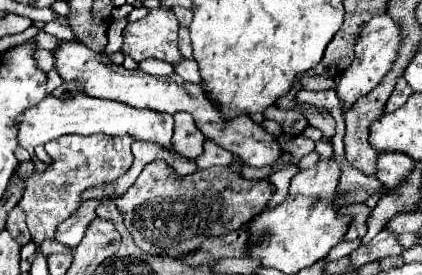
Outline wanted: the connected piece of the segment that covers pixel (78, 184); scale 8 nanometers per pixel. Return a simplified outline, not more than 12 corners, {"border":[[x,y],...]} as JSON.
{"border":[[64,135],[44,173],[22,163],[18,205],[32,239],[54,237],[82,191],[134,161],[134,137]]}

